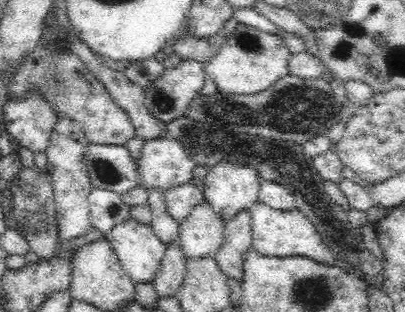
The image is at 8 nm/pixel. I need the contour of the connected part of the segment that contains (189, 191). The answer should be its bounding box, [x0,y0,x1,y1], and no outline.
[165,181,203,225]

